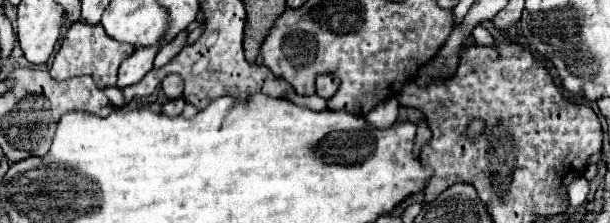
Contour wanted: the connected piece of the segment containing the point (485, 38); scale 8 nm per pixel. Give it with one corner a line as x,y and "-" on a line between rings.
477,25
473,31
471,31
473,39
477,45
493,45
493,35
483,27
483,25

